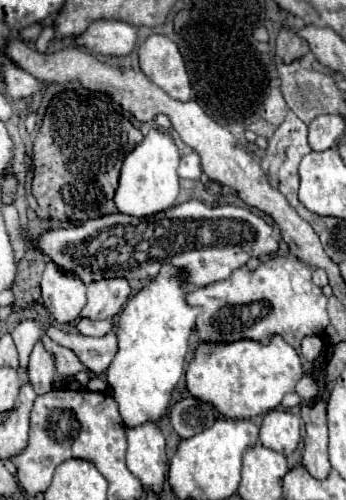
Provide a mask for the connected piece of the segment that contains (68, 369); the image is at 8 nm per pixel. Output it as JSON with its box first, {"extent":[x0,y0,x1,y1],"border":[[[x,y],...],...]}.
{"extent":[39,334,85,376],"border":[[[43,334],[43,336],[39,338],[39,342],[47,348],[47,352],[53,354],[55,364],[57,364],[57,370],[61,370],[63,376],[75,376],[77,372],[85,370],[85,366],[81,364],[81,360],[79,360],[69,348],[63,348],[63,346],[55,344],[47,334]]]}

